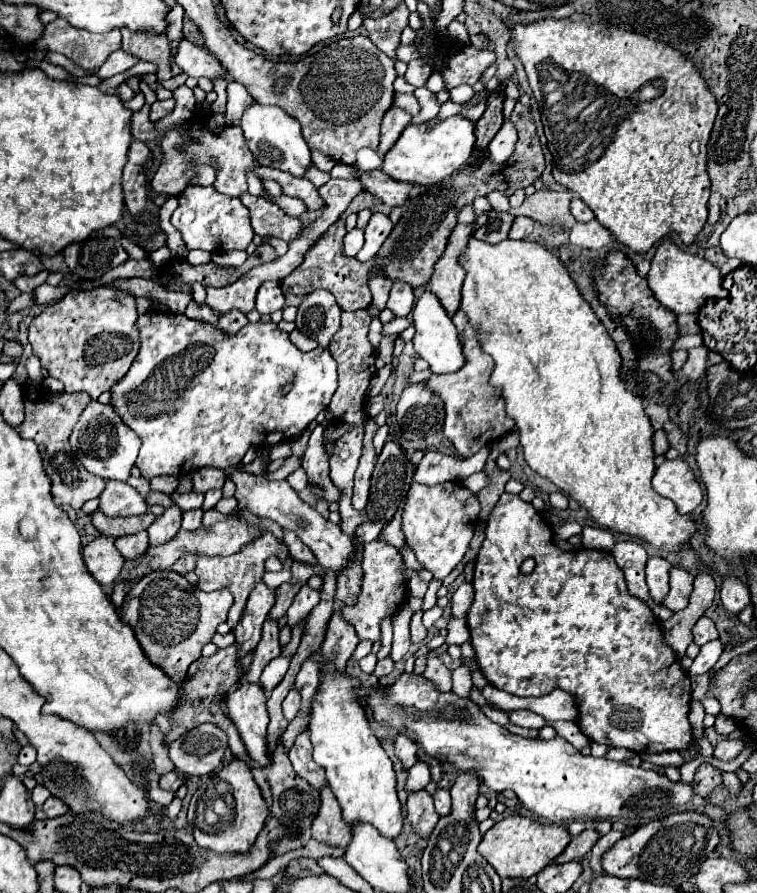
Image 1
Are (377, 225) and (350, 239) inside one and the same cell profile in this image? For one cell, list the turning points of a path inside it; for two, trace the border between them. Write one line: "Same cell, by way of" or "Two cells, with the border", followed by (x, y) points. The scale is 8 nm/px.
Two cells, with the border (356, 257), (358, 255), (358, 252), (360, 252), (360, 250), (363, 248), (365, 243), (364, 231)

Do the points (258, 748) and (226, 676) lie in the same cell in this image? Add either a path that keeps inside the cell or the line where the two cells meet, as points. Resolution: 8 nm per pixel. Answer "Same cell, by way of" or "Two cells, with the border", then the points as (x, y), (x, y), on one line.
Two cells, with the border (239, 682), (231, 692), (226, 694), (222, 706), (223, 711), (236, 725), (252, 764)

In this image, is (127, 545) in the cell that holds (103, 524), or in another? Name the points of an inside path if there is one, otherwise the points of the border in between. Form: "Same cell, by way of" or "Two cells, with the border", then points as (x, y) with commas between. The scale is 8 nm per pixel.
Two cells, with the border (115, 539), (121, 538), (122, 536), (138, 534), (138, 532), (141, 531), (147, 531)

